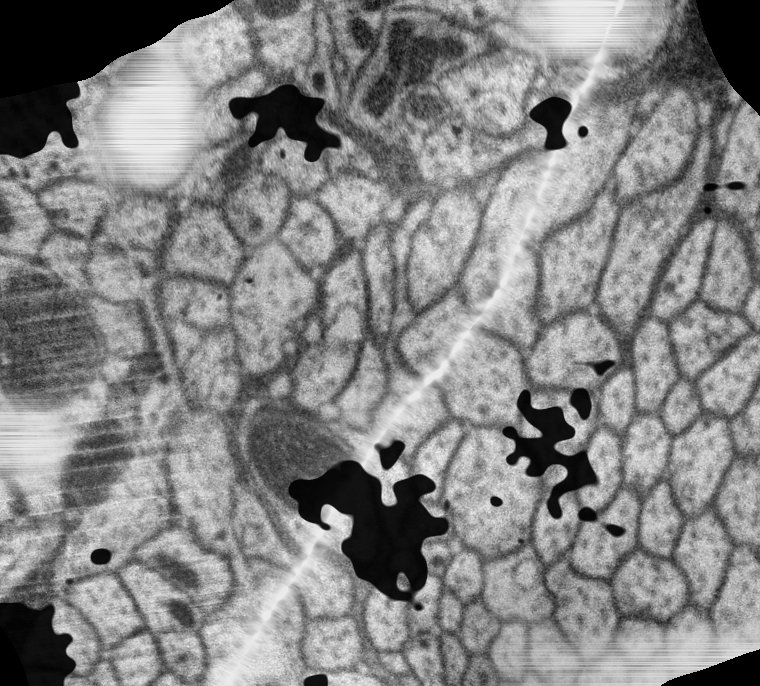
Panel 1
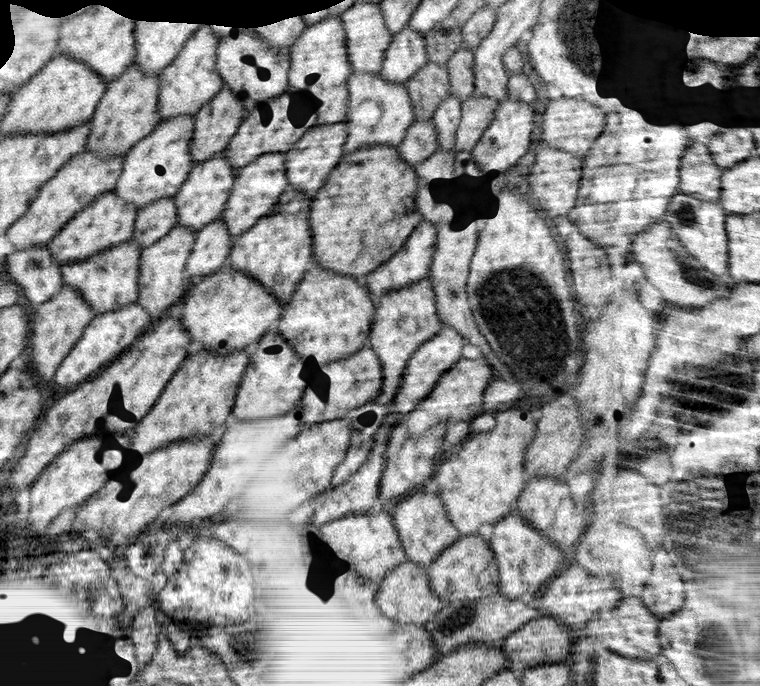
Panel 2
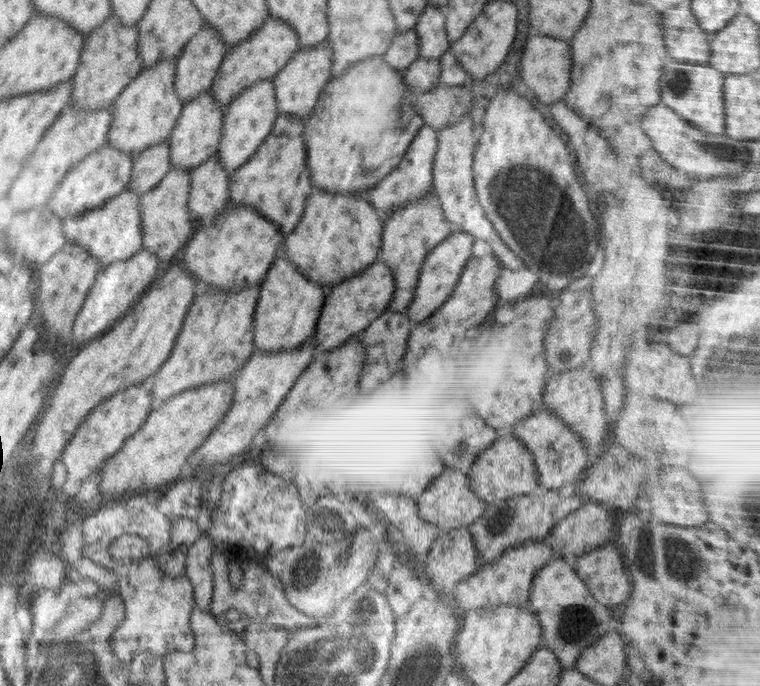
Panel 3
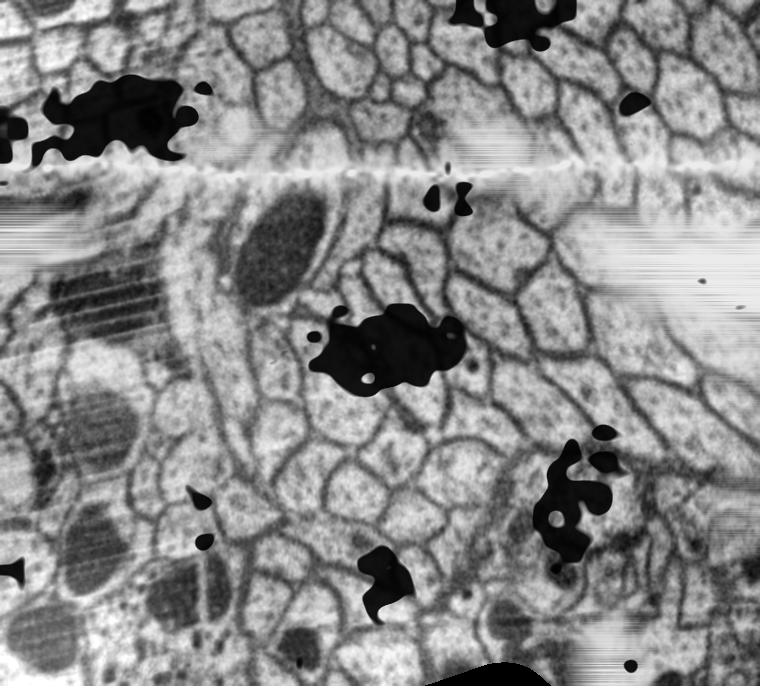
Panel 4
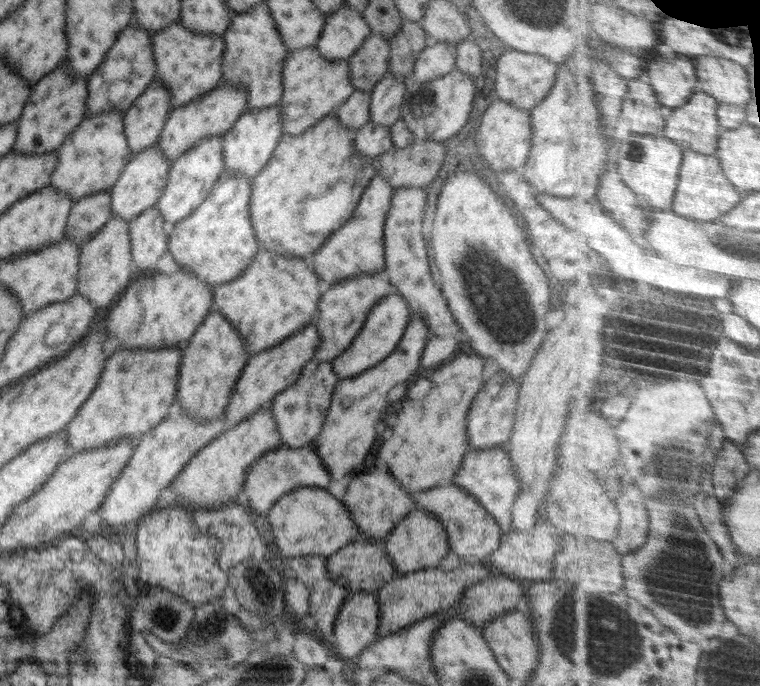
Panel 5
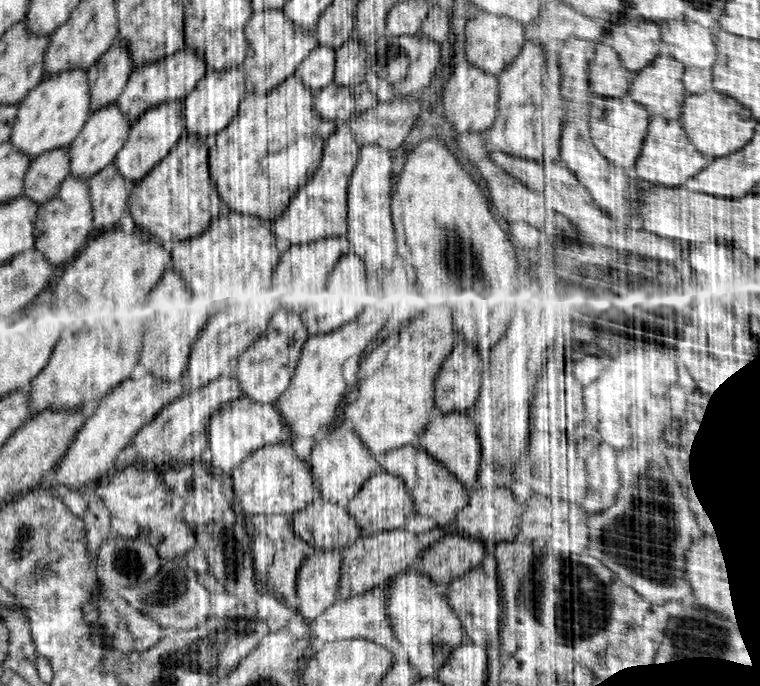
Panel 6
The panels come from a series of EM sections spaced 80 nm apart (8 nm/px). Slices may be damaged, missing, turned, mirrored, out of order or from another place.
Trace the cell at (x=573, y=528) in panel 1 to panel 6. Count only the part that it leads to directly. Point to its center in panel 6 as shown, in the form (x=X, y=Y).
(x=211, y=106)

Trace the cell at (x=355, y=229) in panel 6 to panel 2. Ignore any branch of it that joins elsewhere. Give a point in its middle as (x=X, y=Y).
(x=457, y=242)

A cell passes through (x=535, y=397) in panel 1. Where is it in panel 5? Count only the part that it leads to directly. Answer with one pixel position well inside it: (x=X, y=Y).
(x=217, y=242)

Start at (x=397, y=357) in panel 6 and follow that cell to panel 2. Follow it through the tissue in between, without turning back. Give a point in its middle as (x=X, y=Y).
(x=479, y=485)

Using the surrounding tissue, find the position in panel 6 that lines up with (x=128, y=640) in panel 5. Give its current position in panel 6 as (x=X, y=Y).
(x=97, y=588)

